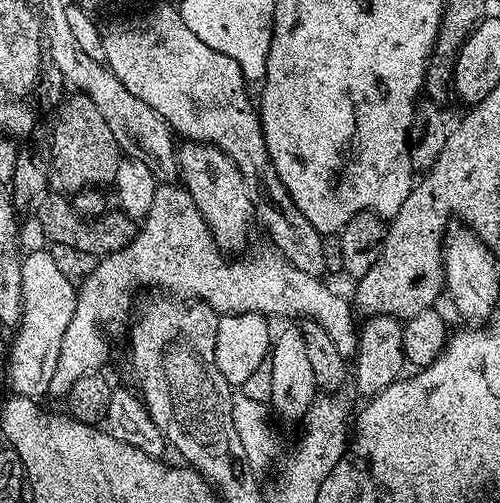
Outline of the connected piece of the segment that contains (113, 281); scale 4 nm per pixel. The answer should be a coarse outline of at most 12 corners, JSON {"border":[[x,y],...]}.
{"border":[[155,185],[78,290],[50,394],[103,369],[141,286],[310,319],[358,352],[351,299],[267,248],[229,262],[196,200]]}

